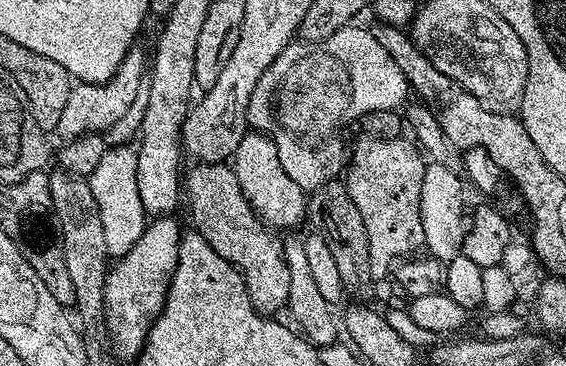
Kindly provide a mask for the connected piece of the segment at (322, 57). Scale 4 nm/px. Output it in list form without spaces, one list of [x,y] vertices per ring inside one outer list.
[[[352,26],[337,30],[333,38],[325,38],[325,42],[292,42],[265,70],[261,82],[257,82],[257,90],[253,90],[253,98],[249,98],[247,107],[247,123],[256,132],[263,133],[277,146],[281,164],[285,172],[297,186],[304,190],[316,190],[334,181],[345,168],[345,152],[343,156],[343,127],[346,124],[362,121],[365,114],[373,110],[402,109],[409,100],[407,76],[397,66],[397,62],[385,50],[374,31],[366,32],[363,28]]]

